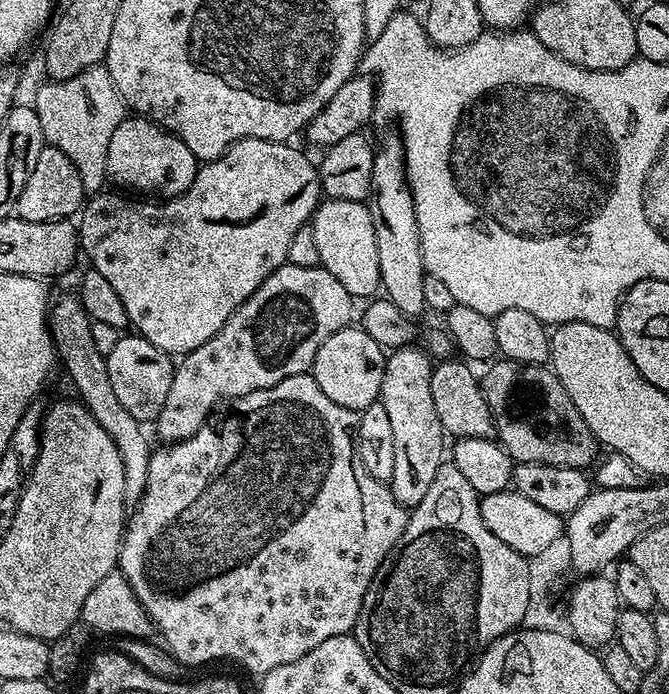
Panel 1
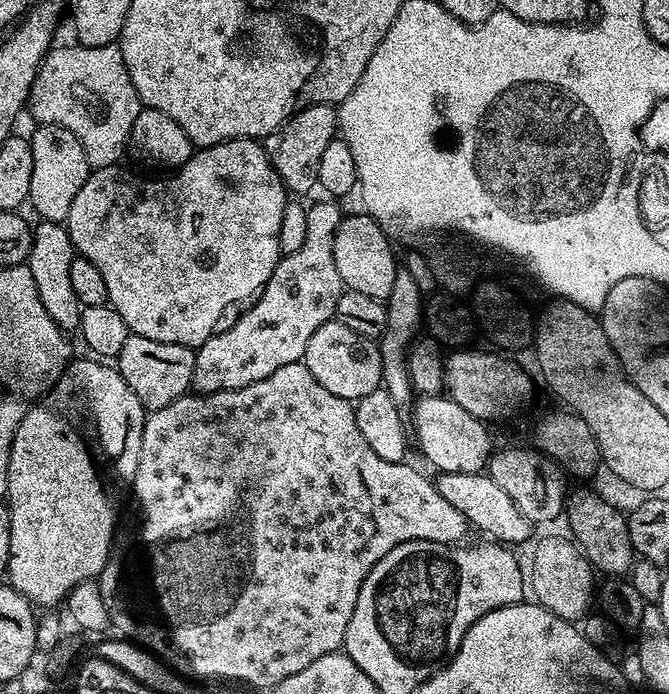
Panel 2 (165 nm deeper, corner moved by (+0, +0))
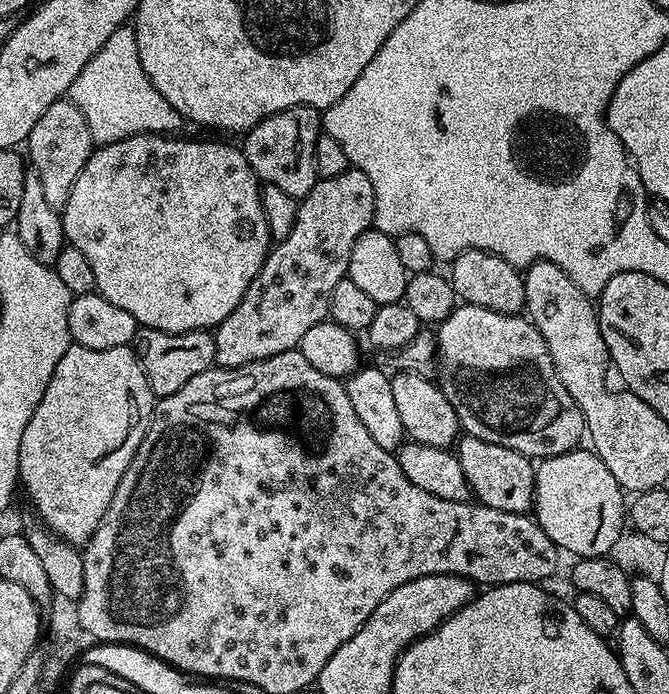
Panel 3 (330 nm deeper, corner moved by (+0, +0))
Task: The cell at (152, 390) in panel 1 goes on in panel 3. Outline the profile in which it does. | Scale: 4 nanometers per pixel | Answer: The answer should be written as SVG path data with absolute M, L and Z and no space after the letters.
M140 328L134 341L134 351L150 382L153 397L174 394L174 390L182 390L190 378L198 378L198 374L213 367L216 364L215 341L215 335L208 330L170 334L153 328Z

